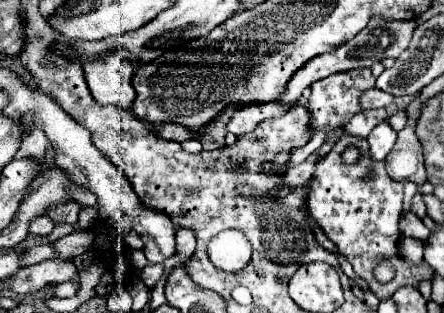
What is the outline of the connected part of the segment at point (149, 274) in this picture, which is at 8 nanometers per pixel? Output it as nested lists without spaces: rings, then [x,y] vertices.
[[[147,264],[141,272],[141,280],[149,286],[157,284],[161,280],[161,276],[163,276],[163,264]]]

